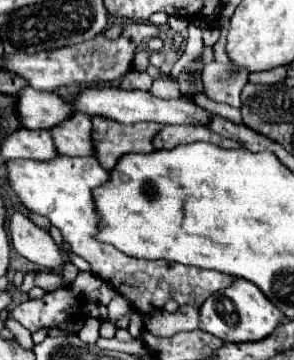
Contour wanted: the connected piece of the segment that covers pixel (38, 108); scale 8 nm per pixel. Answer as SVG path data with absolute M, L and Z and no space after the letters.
M25 87L17 95L17 117L27 129L51 129L63 123L73 111L57 93L41 93Z

